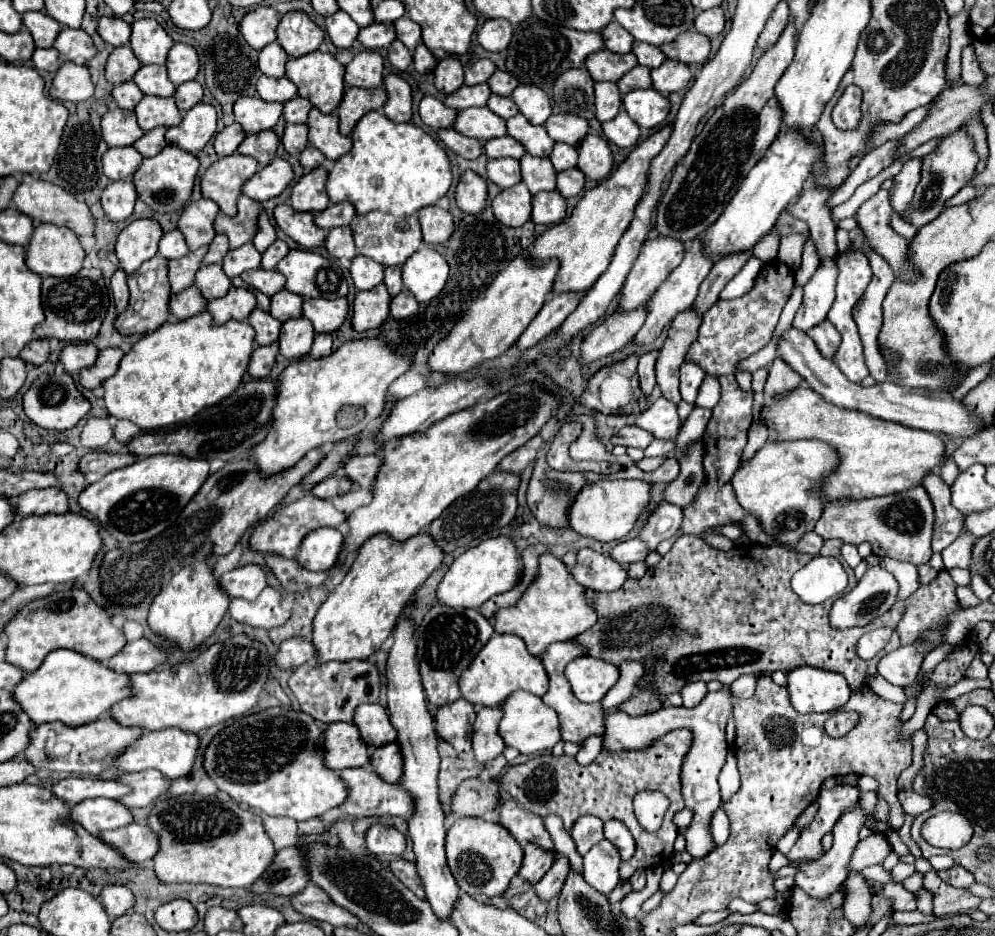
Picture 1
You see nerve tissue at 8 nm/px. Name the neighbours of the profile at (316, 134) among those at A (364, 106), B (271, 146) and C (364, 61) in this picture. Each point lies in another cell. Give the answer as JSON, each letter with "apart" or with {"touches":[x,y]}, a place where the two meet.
{"A":{"touches":[338,126]},"B":"apart","C":"apart"}

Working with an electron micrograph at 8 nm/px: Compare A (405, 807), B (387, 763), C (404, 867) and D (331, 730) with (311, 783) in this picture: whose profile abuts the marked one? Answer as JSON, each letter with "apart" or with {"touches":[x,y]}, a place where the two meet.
{"A":{"touches":[346,788]},"B":"apart","C":"apart","D":{"touches":[323,753]}}

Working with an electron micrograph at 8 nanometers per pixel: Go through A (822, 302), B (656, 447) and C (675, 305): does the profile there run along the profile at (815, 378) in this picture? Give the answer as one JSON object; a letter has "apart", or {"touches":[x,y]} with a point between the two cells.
{"A":{"touches":[799,329]},"B":"apart","C":"apart"}

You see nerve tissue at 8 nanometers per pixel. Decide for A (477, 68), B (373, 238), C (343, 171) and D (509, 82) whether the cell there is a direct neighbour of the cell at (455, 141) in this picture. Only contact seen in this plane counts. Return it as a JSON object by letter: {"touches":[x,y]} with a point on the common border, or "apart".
{"A":"apart","B":"apart","C":{"touches":[440,142]},"D":"apart"}

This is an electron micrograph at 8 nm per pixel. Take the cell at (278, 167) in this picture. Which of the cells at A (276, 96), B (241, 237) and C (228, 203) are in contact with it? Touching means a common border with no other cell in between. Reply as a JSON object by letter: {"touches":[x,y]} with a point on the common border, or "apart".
{"A":"apart","B":{"touches":[251,198]},"C":{"touches":[248,179]}}

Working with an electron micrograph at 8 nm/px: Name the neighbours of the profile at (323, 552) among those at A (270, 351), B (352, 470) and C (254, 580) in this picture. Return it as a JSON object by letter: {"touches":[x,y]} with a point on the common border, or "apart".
{"A":"apart","B":"apart","C":"apart"}

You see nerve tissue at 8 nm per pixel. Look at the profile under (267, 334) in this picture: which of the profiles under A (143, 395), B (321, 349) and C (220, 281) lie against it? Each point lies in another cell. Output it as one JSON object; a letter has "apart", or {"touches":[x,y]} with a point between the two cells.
{"A":{"touches":[254,330]},"B":"apart","C":"apart"}

